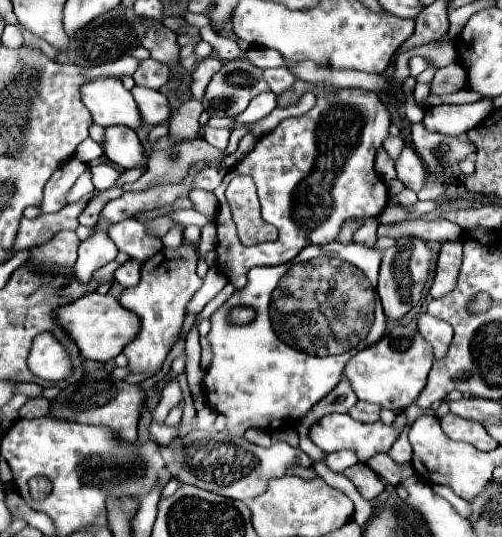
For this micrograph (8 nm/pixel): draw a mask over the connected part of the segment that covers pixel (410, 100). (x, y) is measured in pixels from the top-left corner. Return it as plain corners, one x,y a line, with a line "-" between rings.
414,96
406,97
404,103
404,114
411,123
421,122
424,118
426,108
416,105

